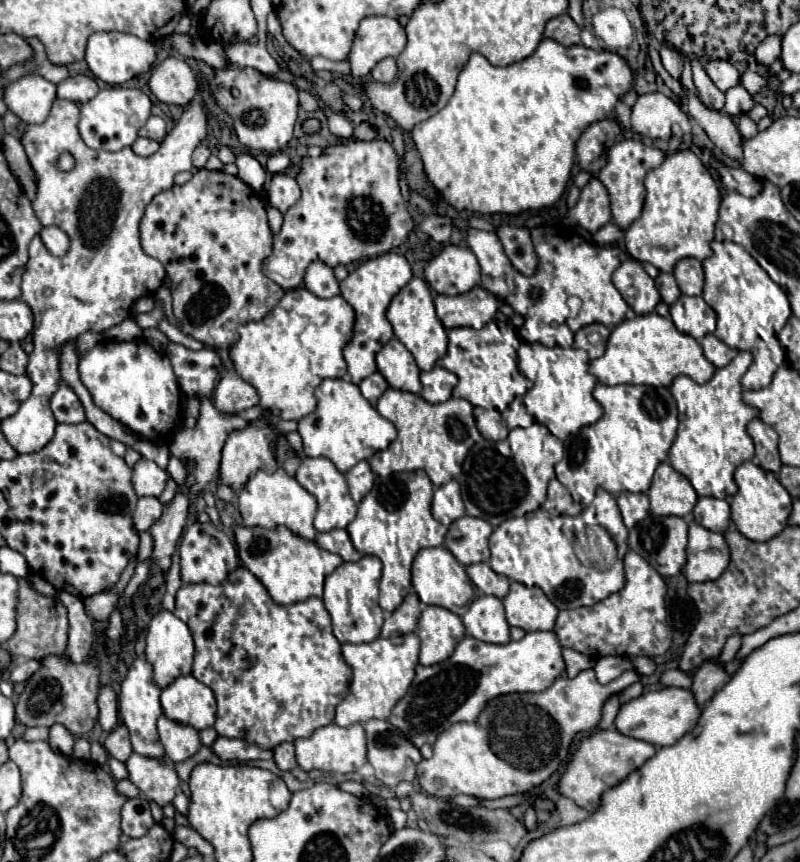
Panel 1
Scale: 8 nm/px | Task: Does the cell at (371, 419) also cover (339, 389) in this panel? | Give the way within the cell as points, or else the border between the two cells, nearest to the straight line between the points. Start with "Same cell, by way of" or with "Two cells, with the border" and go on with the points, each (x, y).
Same cell, by way of (350, 414)

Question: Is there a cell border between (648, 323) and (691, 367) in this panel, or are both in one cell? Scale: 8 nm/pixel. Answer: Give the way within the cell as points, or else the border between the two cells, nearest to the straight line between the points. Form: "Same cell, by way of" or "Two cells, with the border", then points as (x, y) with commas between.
Same cell, by way of (652, 351), (679, 353), (684, 370)

